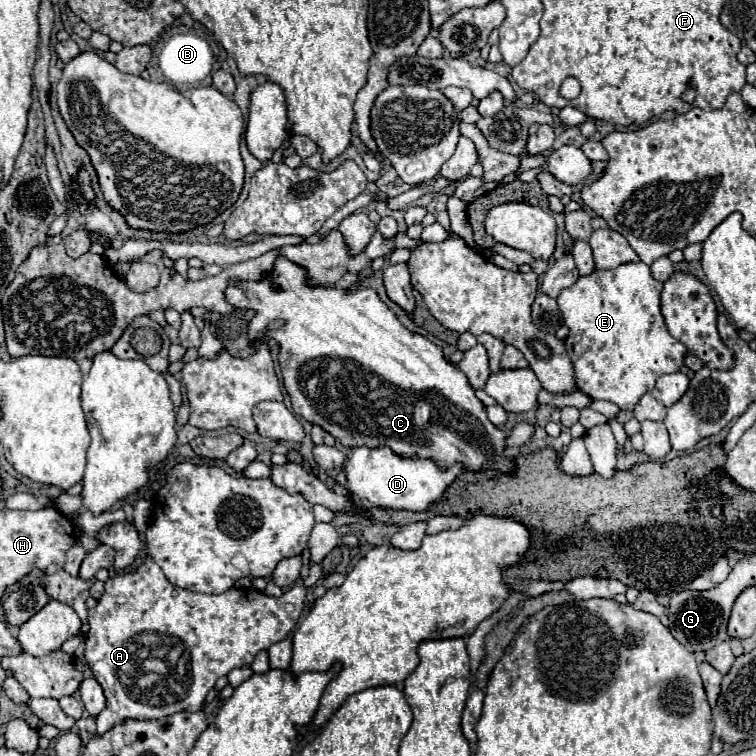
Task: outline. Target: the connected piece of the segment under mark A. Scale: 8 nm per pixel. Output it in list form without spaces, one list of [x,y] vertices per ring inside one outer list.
[[[148,557],[134,573],[122,573],[106,581],[106,591],[88,613],[84,659],[106,695],[106,709],[96,717],[98,735],[126,719],[162,719],[180,711],[200,711],[206,693],[218,677],[236,667],[250,667],[260,651],[282,641],[296,625],[304,607],[306,589],[294,585],[282,597],[268,597],[256,589],[228,589],[220,595],[204,595],[172,585],[162,569]]]

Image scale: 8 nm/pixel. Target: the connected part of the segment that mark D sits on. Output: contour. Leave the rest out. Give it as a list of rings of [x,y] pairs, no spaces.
[[[356,447],[346,461],[346,479],[352,495],[370,501],[374,507],[394,509],[394,511],[426,511],[430,503],[440,499],[446,487],[464,471],[462,465],[452,465],[440,471],[430,459],[400,457],[390,447]]]

